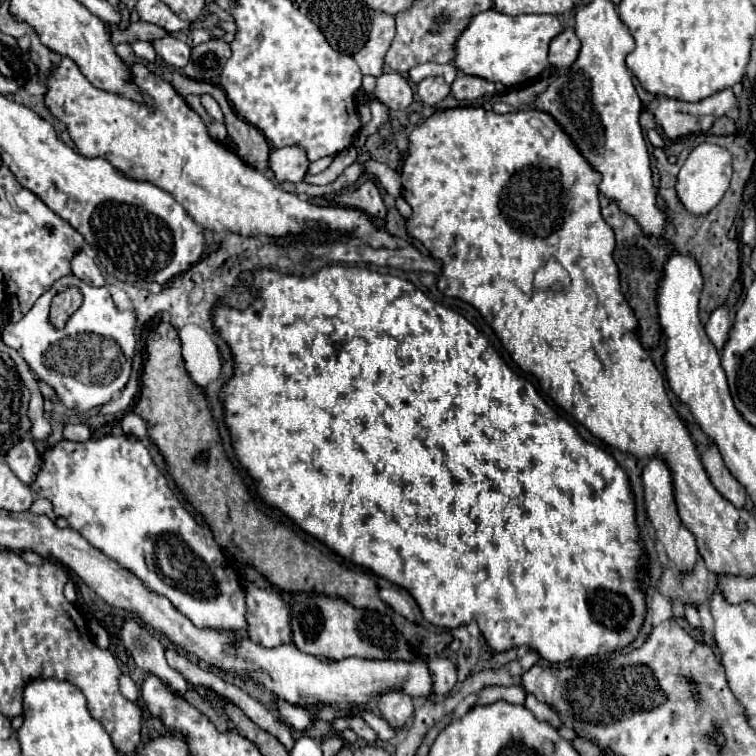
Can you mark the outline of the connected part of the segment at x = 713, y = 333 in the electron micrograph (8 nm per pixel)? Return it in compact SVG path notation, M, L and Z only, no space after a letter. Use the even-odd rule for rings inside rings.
M719 307L711 313L707 325L705 325L705 331L709 335L709 339L713 341L713 345L721 351L723 343L727 341L727 331L731 329L731 321L729 321L729 315L727 315L727 309L725 307Z

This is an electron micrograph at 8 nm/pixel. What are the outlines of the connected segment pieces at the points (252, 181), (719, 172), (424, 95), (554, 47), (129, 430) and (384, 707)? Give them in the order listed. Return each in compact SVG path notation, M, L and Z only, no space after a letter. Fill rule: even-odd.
M63 57L63 61L47 75L45 105L55 119L67 125L79 155L103 157L125 177L147 181L169 191L197 225L215 233L235 229L241 235L283 237L301 233L311 221L323 223L335 231L353 233L361 241L371 243L371 247L397 247L395 237L387 231L377 231L359 209L317 207L283 191L261 171L241 161L237 153L213 141L201 117L167 79L149 71L149 67L139 61L129 63L127 69L139 91L149 95L153 111L123 95L97 89L69 57ZM59 71L65 71L65 77L61 77Z
M699 143L687 157L685 165L679 171L677 181L677 195L681 203L691 211L693 215L705 215L719 203L723 193L727 191L731 181L731 153L715 143Z
M427 77L417 85L417 95L425 105L437 105L449 95L449 85L445 83L445 79Z
M571 27L563 29L549 43L549 63L555 67L569 67L579 53L579 39Z
M133 411L123 417L121 427L123 427L123 433L133 437L133 439L143 439L147 435L147 423Z
M389 691L383 693L379 697L379 713L381 717L389 723L389 727L393 727L395 731L403 729L407 725L407 721L413 717L413 703L411 697L403 691Z

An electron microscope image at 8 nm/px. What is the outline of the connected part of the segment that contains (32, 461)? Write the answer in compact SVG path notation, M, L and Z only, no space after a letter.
M23 439L11 447L11 451L5 455L5 461L25 485L33 485L41 469L41 453L37 451L33 439Z

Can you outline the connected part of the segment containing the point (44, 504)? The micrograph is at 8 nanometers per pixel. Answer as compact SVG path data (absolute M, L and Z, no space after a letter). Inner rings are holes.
M39 497L39 499L31 505L31 511L33 511L33 513L47 515L51 521L55 521L55 519L57 519L57 517L55 517L55 513L53 513L53 503L51 503L49 499L43 499L43 497Z

